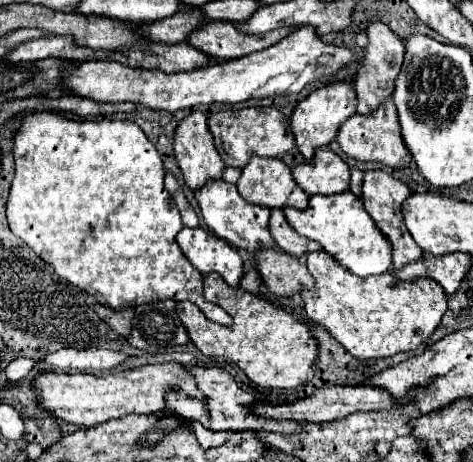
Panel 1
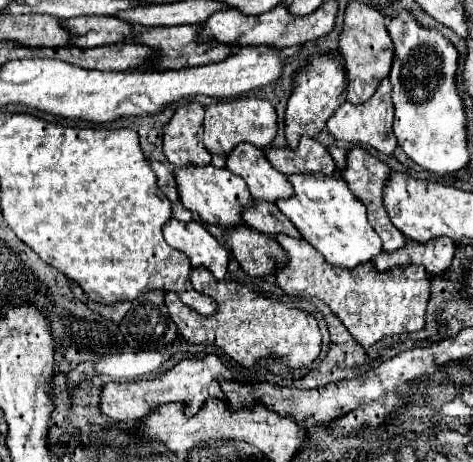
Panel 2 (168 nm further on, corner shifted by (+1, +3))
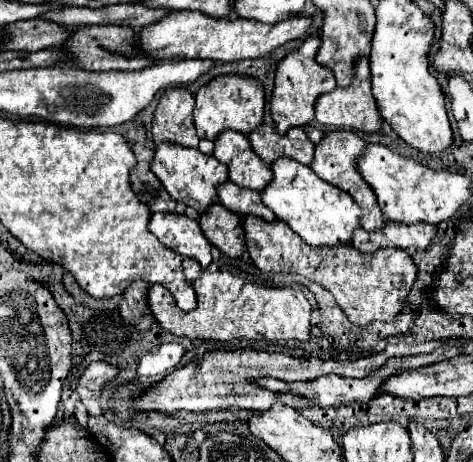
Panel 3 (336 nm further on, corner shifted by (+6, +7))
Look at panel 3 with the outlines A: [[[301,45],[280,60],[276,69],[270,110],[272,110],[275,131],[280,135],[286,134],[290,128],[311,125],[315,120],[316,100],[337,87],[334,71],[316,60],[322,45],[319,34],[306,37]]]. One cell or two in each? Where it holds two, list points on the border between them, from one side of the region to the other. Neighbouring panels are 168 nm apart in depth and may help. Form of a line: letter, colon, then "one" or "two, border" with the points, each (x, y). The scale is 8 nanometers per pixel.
A: one

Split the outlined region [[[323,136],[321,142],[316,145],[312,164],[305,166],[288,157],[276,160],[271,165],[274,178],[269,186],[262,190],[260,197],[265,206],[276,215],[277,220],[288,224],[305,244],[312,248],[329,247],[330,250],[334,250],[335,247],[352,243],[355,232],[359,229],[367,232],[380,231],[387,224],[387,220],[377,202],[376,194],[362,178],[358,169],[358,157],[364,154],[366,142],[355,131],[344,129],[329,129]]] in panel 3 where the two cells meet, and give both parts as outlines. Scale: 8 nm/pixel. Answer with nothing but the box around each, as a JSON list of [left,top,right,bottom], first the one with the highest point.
[[309,129,387,232],[260,158,361,250]]

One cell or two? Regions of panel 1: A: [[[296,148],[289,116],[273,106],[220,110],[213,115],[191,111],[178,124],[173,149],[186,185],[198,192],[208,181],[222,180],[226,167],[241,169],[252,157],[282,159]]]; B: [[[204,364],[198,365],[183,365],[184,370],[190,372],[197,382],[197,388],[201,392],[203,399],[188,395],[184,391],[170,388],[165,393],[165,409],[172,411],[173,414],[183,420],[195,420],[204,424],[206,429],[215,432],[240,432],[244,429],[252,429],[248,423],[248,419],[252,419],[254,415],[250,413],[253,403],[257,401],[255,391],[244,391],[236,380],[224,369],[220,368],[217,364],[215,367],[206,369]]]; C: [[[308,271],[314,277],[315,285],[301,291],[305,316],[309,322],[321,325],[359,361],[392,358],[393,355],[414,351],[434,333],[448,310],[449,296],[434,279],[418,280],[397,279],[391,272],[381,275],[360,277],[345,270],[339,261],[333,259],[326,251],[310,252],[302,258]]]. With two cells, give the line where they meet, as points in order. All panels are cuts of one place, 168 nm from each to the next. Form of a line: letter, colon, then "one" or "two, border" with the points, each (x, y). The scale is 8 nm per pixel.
A: two, border (207, 117), (207, 127), (213, 136), (222, 162), (226, 166)
B: one
C: one

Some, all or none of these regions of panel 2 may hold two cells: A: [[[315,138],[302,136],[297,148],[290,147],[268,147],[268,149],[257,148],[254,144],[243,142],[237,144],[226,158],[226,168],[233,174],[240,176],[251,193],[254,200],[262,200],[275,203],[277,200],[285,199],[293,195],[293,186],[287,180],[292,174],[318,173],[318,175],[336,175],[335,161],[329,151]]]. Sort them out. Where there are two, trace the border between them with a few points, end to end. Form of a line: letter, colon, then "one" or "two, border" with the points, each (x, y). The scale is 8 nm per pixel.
A: two, border (264, 149), (266, 159), (286, 176)

